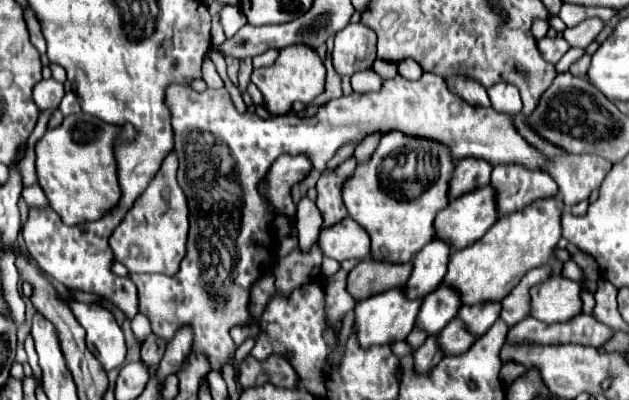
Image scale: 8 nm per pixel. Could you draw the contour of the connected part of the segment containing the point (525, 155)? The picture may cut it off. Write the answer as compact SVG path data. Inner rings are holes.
M425 72L419 80L411 82L401 76L385 80L383 88L379 92L367 92L367 94L349 94L341 96L337 100L331 100L323 106L319 106L315 116L297 116L297 114L287 114L287 116L275 116L275 118L259 118L257 114L239 114L229 92L225 88L219 90L205 90L205 92L195 92L189 86L183 84L171 84L167 86L165 92L165 104L171 112L171 126L173 126L173 152L179 158L179 170L177 170L177 180L179 186L183 188L187 200L189 200L189 242L187 242L187 256L181 262L181 268L175 276L159 276L159 274L135 274L131 280L135 282L139 290L139 312L145 314L151 324L153 332L167 342L173 338L173 334L183 326L183 324L193 324L195 330L195 350L201 350L209 356L211 370L221 372L221 364L231 356L235 350L235 344L229 336L231 326L235 324L247 324L251 320L249 316L249 288L257 278L263 276L263 272L271 266L271 258L275 256L275 236L269 228L271 224L271 208L263 200L263 196L257 190L257 184L263 180L263 176L269 172L269 166L281 156L307 155L315 170L323 172L327 162L333 158L337 148L345 142L357 140L361 142L367 134L371 132L389 132L389 130L401 130L409 136L423 136L431 138L437 142L443 142L451 148L453 158L483 158L487 162L495 164L509 164L509 162L519 162L527 168L545 168L553 180L559 186L559 194L565 200L565 208L571 208L573 204L587 200L589 194L601 186L603 178L611 170L611 162L595 156L595 154L569 154L569 156L557 156L557 158L547 158L533 146L529 146L515 126L511 124L509 114L501 114L493 108L475 108L469 106L467 102L459 100L453 96L443 78Z

